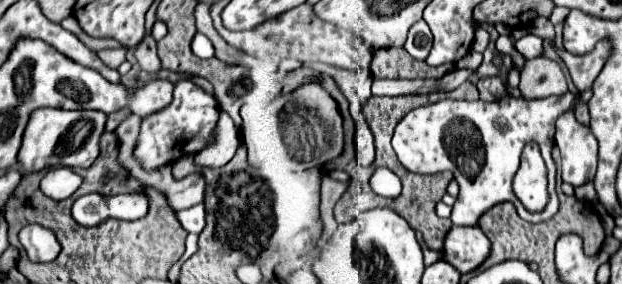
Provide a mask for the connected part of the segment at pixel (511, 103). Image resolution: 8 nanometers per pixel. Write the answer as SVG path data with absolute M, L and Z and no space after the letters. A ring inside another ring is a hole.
M572 94L550 96L538 100L524 100L504 96L496 102L464 102L464 100L440 100L436 104L428 104L422 108L414 108L404 116L392 136L394 152L400 164L416 174L433 174L450 170L454 180L460 186L460 194L452 208L452 224L456 226L476 226L482 212L490 210L494 204L502 200L514 200L516 212L526 222L546 222L558 212L558 196L556 196L556 166L552 158L554 147L554 122L556 118L572 108ZM526 140L534 140L540 150L547 167L547 178L550 180L550 204L544 212L532 214L518 204L518 198L512 192L512 178L518 170L520 152Z

